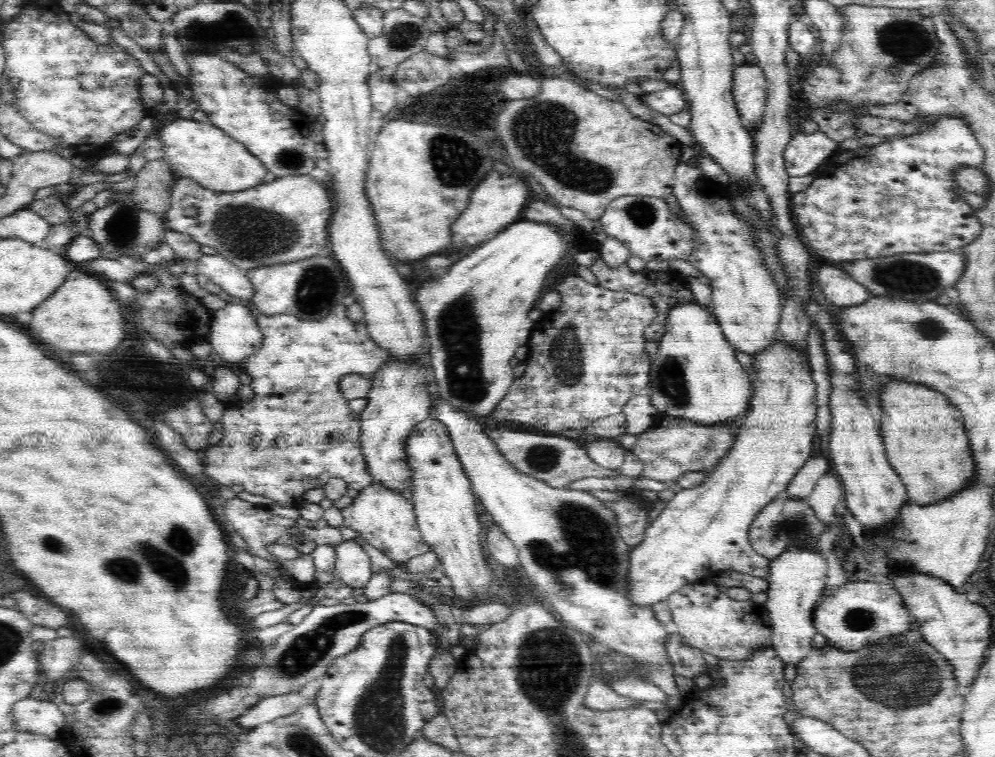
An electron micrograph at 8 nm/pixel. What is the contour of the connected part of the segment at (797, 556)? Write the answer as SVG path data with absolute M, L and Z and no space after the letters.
M786 548L779 557L770 560L767 601L764 604L771 620L771 646L784 664L798 664L812 652L812 638L816 636L813 612L827 586L827 562L823 553L811 548Z

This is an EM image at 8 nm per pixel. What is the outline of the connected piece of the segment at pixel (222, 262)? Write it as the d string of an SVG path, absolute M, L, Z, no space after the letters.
M220 253L202 255L196 262L198 273L220 286L236 301L249 301L254 296L254 285L250 283L247 272L226 260Z

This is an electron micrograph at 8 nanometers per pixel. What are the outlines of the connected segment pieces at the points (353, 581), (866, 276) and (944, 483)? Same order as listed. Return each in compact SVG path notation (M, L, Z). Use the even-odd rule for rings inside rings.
M344 538L336 550L336 578L343 586L353 588L355 594L366 588L372 576L370 557L366 554L360 540Z
M960 249L958 251L931 252L928 254L904 253L894 256L876 256L875 259L864 259L831 265L844 270L848 277L864 286L872 297L896 297L904 301L922 303L934 301L944 289L954 287L964 274L966 262Z
M892 379L892 382L885 384L879 399L882 408L880 431L885 453L892 468L898 472L904 483L912 503L916 505L938 503L956 491L966 488L975 479L975 460L969 447L962 413L950 404L945 395L934 389L930 390L928 386L922 386L922 383L912 384L910 381Z

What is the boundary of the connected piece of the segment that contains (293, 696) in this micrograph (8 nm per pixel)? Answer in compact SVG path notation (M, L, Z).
M301 692L270 696L270 698L259 701L257 705L240 715L236 722L238 726L246 729L270 721L278 722L280 718L288 716L298 711L303 705L312 702L307 700Z

